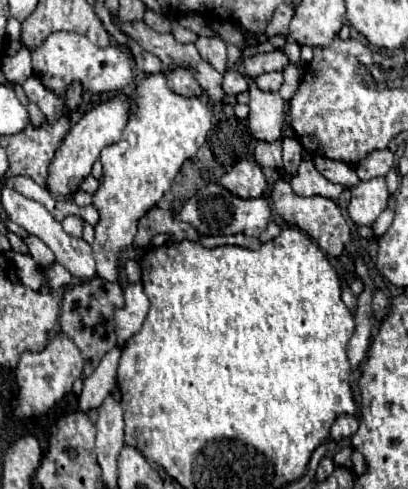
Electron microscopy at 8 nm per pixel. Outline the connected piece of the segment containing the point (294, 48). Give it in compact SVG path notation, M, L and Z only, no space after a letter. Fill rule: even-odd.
M288 39L284 51L286 51L286 55L290 55L290 63L294 63L296 67L302 65L302 61L300 61L300 45L298 43L294 43L292 39Z

